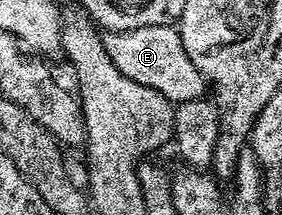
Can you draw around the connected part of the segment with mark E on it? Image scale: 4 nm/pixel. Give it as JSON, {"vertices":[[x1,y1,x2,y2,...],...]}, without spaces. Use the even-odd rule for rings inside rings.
{"vertices":[[173,24,159,26,139,26,139,30,126,32,105,32,105,52,111,62,123,74,139,86,163,94,171,102,199,100,206,95,207,81,205,75,187,58,183,50,181,33]]}

